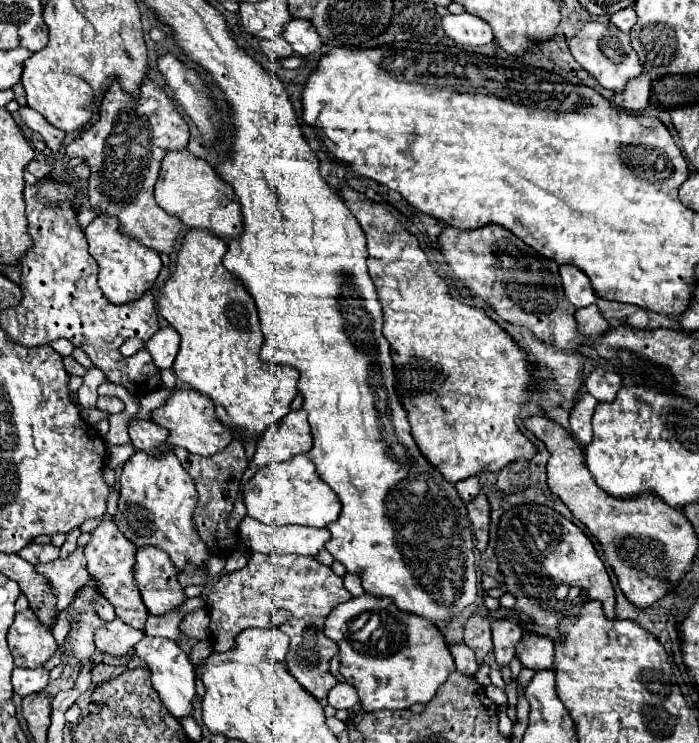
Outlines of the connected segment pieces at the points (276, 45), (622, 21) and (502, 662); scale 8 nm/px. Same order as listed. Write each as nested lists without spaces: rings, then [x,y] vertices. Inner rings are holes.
[[[278,36],[274,40],[262,40],[260,46],[266,52],[266,56],[270,56],[272,60],[282,60],[282,58],[294,56],[294,50],[290,48],[290,44],[282,36]]]
[[[628,6],[628,8],[612,14],[612,16],[610,16],[610,22],[612,22],[616,28],[620,28],[622,32],[630,32],[632,26],[636,24],[636,12],[634,12],[632,6]]]
[[[502,618],[492,622],[492,640],[494,640],[494,656],[498,666],[508,666],[514,658],[514,646],[522,638],[522,628],[516,622]]]

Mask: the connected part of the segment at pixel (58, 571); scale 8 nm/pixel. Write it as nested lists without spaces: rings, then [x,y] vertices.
[[[78,546],[68,558],[58,558],[36,566],[36,570],[50,580],[54,592],[58,592],[58,610],[66,610],[74,596],[88,584],[86,560],[82,560],[82,552],[84,548]]]

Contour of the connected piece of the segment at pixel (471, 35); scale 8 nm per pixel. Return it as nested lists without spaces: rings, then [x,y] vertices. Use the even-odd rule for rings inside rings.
[[[466,12],[460,16],[450,14],[442,18],[442,28],[452,40],[456,40],[462,46],[482,46],[494,40],[492,28],[480,18],[466,14]]]

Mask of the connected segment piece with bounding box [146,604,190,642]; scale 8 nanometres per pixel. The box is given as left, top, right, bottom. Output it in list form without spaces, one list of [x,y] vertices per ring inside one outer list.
[[[182,606],[182,612],[176,610],[174,616],[148,616],[146,620],[146,636],[162,636],[174,642],[180,642],[180,632],[178,632],[178,624],[180,620],[188,614],[188,606]]]

